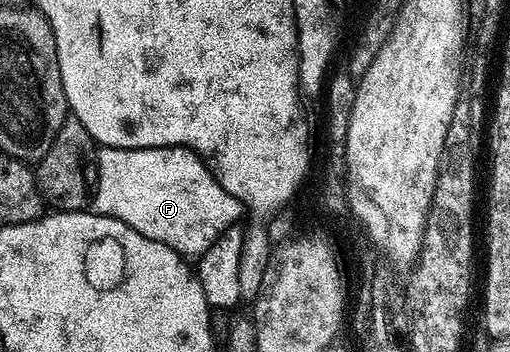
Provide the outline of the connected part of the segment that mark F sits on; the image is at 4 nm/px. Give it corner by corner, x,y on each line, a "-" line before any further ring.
167,145
157,149
104,147
96,157
96,194
91,194
91,212
113,217
146,235
166,243
185,259
198,259
227,229
246,213
230,191
216,182
211,169
191,149

